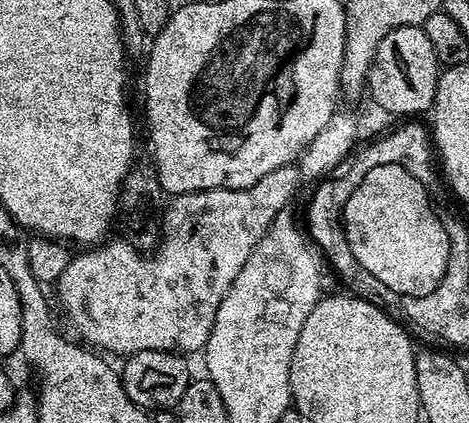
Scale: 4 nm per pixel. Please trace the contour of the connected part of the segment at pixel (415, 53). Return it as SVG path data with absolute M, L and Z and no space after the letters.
M423 26L399 27L382 37L382 45L374 53L366 91L382 110L392 115L420 117L431 108L441 70L442 64L436 60L434 45L430 45Z

